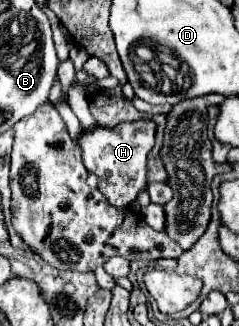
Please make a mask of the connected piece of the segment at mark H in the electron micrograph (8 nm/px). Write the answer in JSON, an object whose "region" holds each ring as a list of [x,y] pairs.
{"region":[[[152,120],[122,122],[116,128],[96,126],[92,132],[84,132],[80,138],[82,160],[88,172],[98,176],[98,190],[106,196],[108,204],[116,208],[126,208],[146,186],[146,160],[154,146],[156,124]]]}

